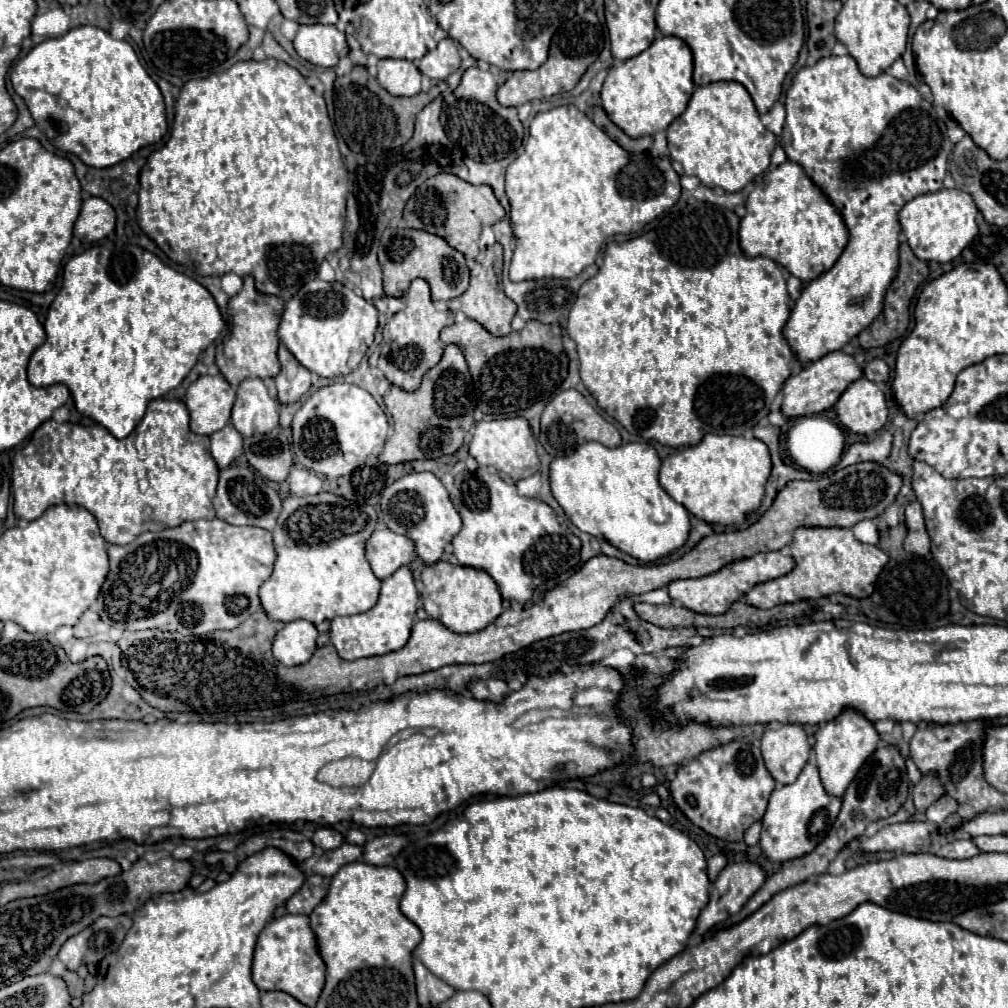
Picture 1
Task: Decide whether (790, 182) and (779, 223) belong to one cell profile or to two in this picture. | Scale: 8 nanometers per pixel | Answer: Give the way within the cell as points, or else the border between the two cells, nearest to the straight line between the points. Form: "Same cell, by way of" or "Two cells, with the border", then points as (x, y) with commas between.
Same cell, by way of (791, 204)

